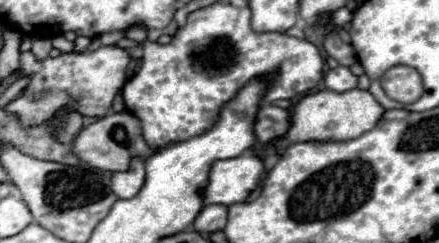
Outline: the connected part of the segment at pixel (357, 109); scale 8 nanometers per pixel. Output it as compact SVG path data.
M348 90L348 92L316 92L306 94L292 110L292 126L282 140L274 140L272 144L282 152L292 142L306 142L306 140L354 140L364 132L372 130L376 122L382 118L386 110L374 100L368 90Z

